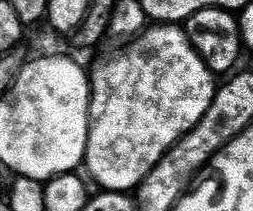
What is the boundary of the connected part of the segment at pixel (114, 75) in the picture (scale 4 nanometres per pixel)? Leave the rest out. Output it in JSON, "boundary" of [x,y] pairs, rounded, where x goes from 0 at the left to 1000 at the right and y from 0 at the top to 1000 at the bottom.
{"boundary":[[[601,118],[581,137],[553,152],[534,171],[502,213],[478,218],[478,232],[462,261],[443,261],[431,280],[411,280],[379,322],[360,322],[356,389],[364,403],[364,536],[356,550],[356,578],[348,588],[348,701],[332,730],[332,773],[340,796],[348,791],[344,825],[364,825],[360,863],[383,867],[383,891],[411,905],[466,905],[478,915],[534,910],[538,891],[553,882],[553,863],[601,815],[625,782],[625,763],[640,763],[640,744],[668,706],[696,682],[696,673],[759,621],[798,573],[798,555],[814,536],[814,517],[830,517],[830,498],[846,479],[854,455],[854,422],[862,408],[858,360],[838,351],[838,332],[826,327],[798,289],[798,270],[783,270],[783,251],[767,232],[767,213],[751,213],[743,166],[731,156],[723,123],[711,118]]]}

